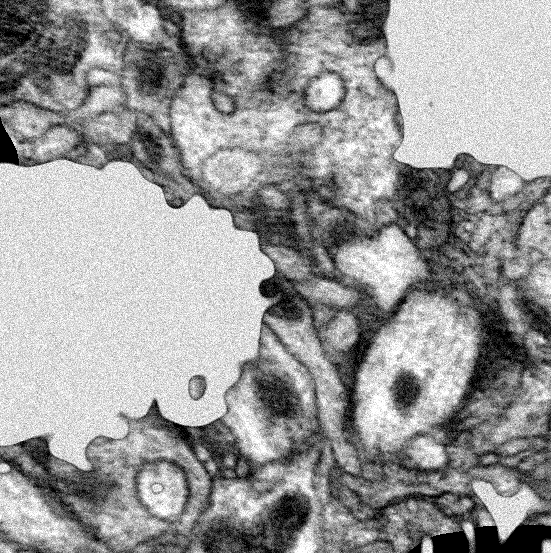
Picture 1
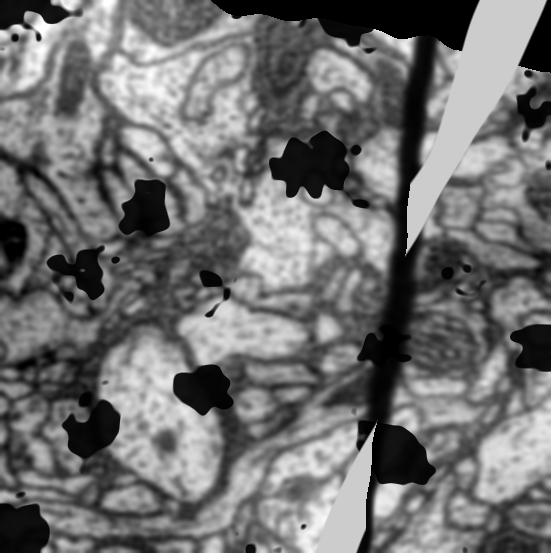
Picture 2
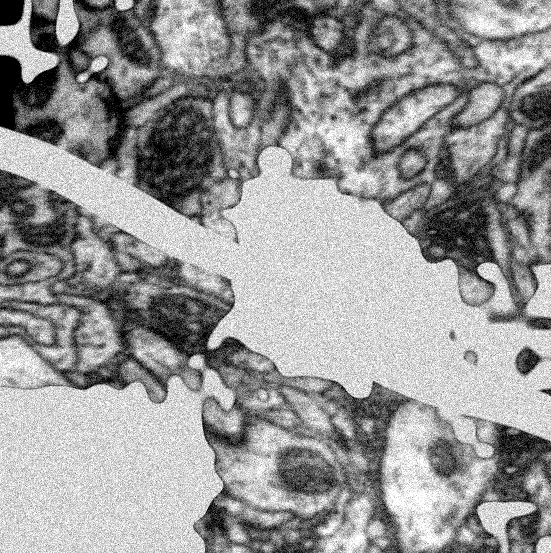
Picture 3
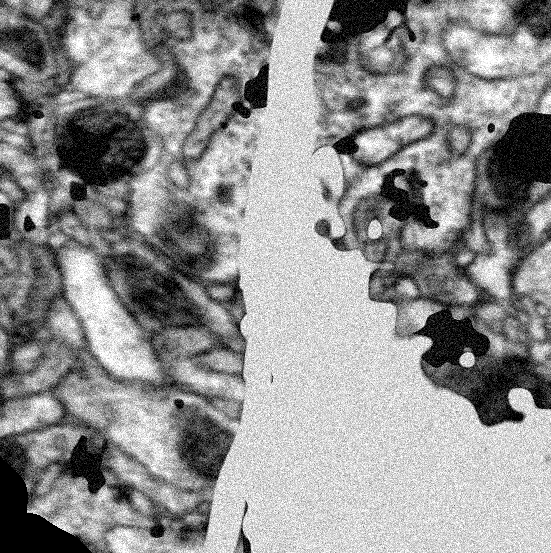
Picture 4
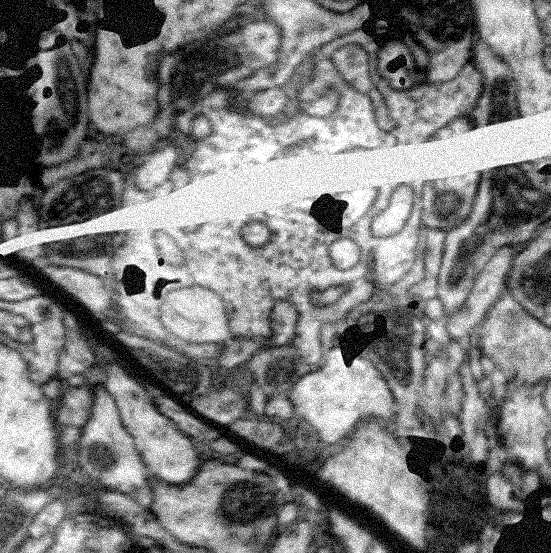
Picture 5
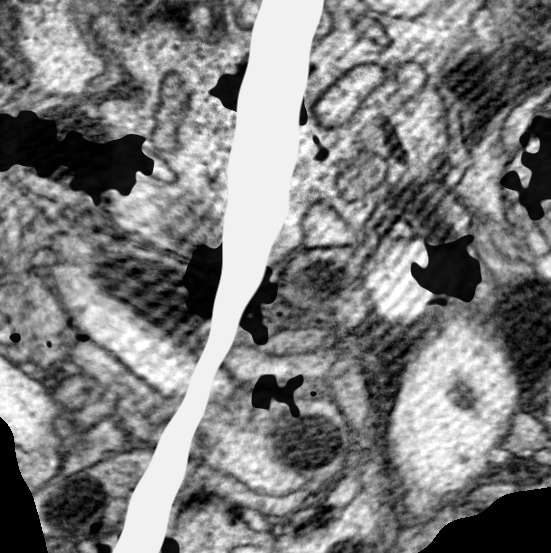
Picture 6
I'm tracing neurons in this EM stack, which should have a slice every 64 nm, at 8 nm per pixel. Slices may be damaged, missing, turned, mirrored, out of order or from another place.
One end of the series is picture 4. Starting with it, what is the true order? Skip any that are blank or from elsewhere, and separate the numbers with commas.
4, 6, 3, 5, 1, 2

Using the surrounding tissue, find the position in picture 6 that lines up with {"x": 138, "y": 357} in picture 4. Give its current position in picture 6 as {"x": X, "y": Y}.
{"x": 180, "y": 364}

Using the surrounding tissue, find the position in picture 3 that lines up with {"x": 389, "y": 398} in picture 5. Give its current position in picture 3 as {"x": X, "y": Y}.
{"x": 477, "y": 290}

